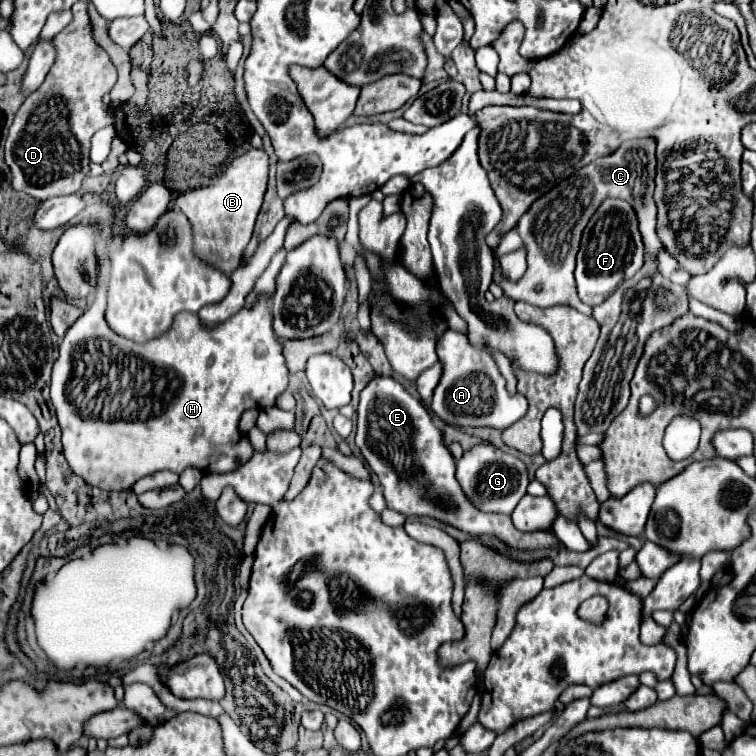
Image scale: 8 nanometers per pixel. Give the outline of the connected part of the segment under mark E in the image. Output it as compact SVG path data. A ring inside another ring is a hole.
M375 377L361 391L361 401L357 409L357 447L367 459L371 471L379 477L387 507L403 513L405 517L433 517L447 523L471 537L497 537L505 547L517 551L541 551L563 547L563 543L551 531L519 531L511 515L477 511L465 499L461 485L455 477L455 459L445 445L441 427L435 425L423 403L413 397L399 381L391 377ZM419 465L419 471L413 469Z

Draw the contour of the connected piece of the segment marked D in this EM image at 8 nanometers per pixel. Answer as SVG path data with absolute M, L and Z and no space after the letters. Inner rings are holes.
M77 1L71 11L73 21L53 39L57 47L55 65L43 85L27 95L5 143L5 161L13 173L13 189L25 191L39 201L79 191L83 179L89 175L93 133L115 123L115 115L103 103L103 95L115 85L117 69L107 51L93 43L87 3Z

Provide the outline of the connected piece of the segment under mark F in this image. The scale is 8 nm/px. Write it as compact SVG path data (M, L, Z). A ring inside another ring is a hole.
M605 199L587 223L577 253L577 291L583 303L603 303L623 281L631 279L643 265L643 243L637 229L637 217L629 203L621 199Z

